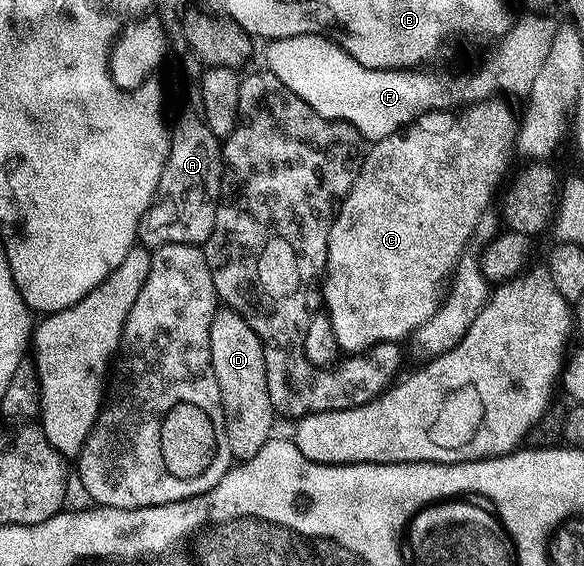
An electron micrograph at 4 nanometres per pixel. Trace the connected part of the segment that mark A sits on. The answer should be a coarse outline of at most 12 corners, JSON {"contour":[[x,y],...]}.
{"contour":[[201,114],[172,122],[138,242],[206,243],[224,167]]}

